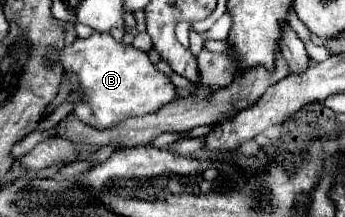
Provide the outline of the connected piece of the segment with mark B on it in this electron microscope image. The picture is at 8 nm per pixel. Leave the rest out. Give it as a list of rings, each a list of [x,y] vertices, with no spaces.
[[[94,33],[88,39],[76,39],[70,47],[60,51],[50,49],[48,61],[60,61],[64,71],[74,71],[80,77],[82,101],[78,101],[78,91],[70,95],[70,99],[76,99],[74,115],[96,129],[108,129],[126,117],[156,113],[176,99],[176,87],[170,77],[152,65],[144,51],[118,43],[110,33]]]

